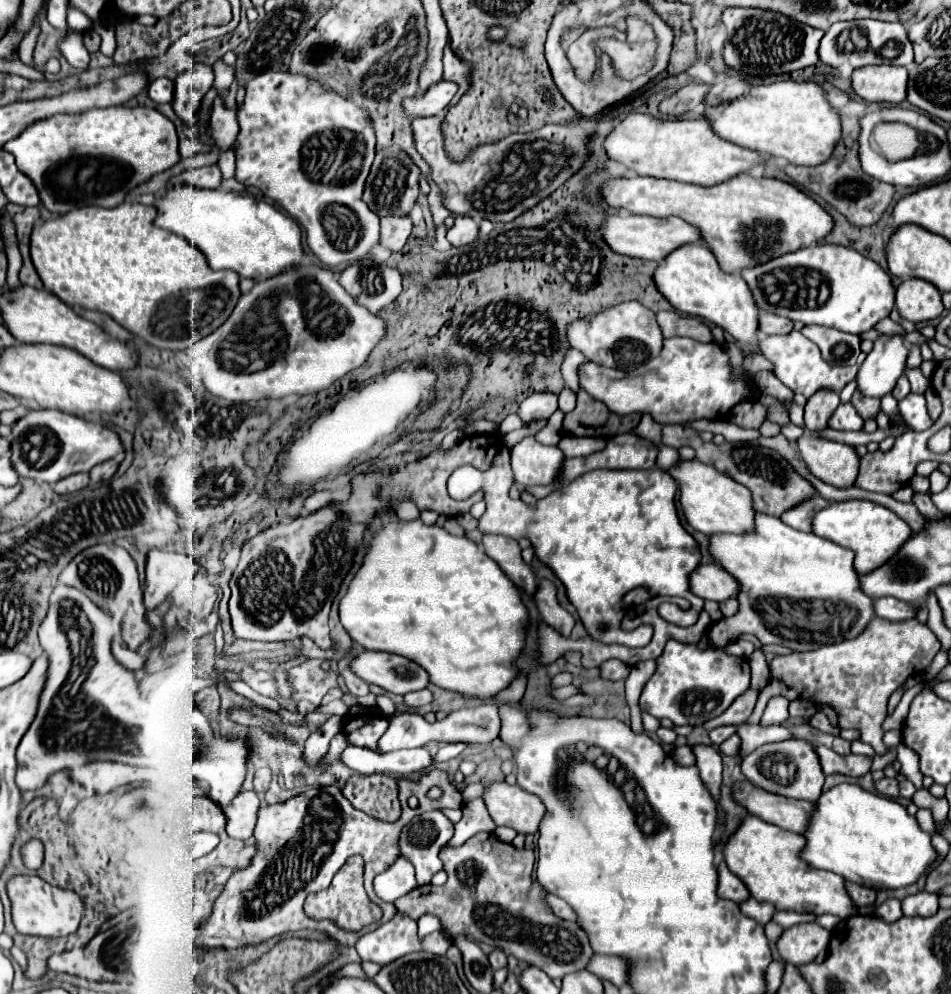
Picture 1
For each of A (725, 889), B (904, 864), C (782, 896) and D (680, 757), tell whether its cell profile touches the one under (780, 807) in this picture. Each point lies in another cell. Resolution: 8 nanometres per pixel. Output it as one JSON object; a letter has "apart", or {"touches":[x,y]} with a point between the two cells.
{"A":"apart","B":{"touches":[810,818]},"C":{"touches":[776,825]},"D":"apart"}

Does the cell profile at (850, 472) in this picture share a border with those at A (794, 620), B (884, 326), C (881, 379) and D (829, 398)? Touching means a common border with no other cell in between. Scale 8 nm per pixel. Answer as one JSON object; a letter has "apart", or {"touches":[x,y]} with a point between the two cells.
{"A":"apart","B":"apart","C":"apart","D":{"touches":[812,432]}}

